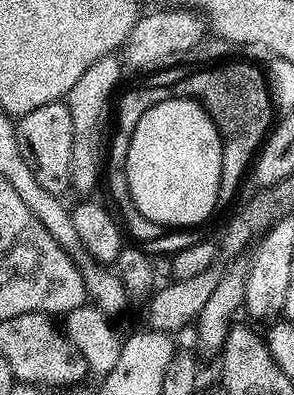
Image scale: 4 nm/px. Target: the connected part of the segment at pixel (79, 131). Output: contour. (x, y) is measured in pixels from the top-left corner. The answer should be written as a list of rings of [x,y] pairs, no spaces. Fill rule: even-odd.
[[[116,54],[112,55],[104,55],[103,57],[99,57],[99,61],[95,61],[90,65],[89,68],[87,68],[87,73],[83,73],[83,77],[79,77],[79,81],[75,81],[75,85],[73,88],[69,90],[69,94],[67,96],[67,102],[69,104],[69,112],[71,113],[71,181],[69,182],[70,188],[75,192],[76,190],[78,191],[79,194],[78,196],[85,197],[88,196],[90,193],[88,191],[93,191],[97,187],[97,178],[100,177],[102,178],[103,175],[103,139],[101,143],[101,134],[104,133],[105,131],[105,126],[108,125],[110,126],[111,123],[111,104],[114,102],[115,99],[115,94],[113,95],[113,90],[116,89],[117,87],[117,82],[120,81],[121,79],[121,71],[123,72],[123,63],[120,58]]]

